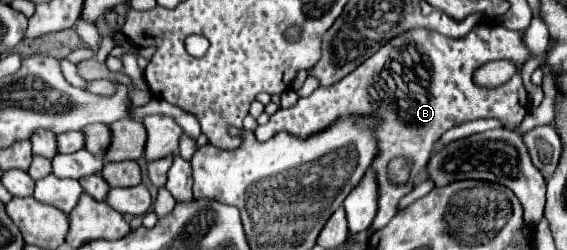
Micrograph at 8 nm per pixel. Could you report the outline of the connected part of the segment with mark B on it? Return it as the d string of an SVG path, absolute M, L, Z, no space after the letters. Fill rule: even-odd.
M478 25L468 35L460 37L460 39L442 37L440 33L426 31L426 29L406 31L404 35L390 39L388 45L380 47L380 51L376 51L370 59L366 59L360 67L356 67L350 75L346 75L338 83L334 83L330 87L318 87L310 97L298 99L298 103L294 107L278 109L266 125L260 125L254 131L254 135L258 141L268 141L278 131L288 131L296 137L308 137L314 131L320 131L320 129L328 127L330 123L334 123L338 115L344 115L344 111L370 111L368 115L380 115L384 119L384 123L380 123L380 131L376 131L376 135L380 135L380 143L378 143L380 157L374 161L374 169L378 173L378 183L380 183L380 199L378 199L378 215L376 215L372 227L382 229L392 219L392 215L396 215L398 201L406 193L412 191L412 187L414 187L412 179L420 171L424 171L424 163L428 163L428 155L434 149L434 143L450 127L466 123L466 121L474 121L474 119L492 117L492 119L500 119L504 123L504 127L514 129L524 119L524 115L528 113L528 95L524 91L522 81L508 81L496 89L482 89L472 83L472 73L482 63L488 63L488 61L508 59L508 61L513 61L519 69L522 69L525 62L530 59L530 51L523 42L523 34L521 31L508 31L498 25ZM398 155L404 155L410 161L410 179L404 185L392 183L386 175L386 165Z

